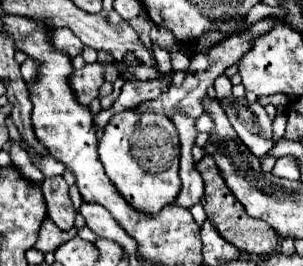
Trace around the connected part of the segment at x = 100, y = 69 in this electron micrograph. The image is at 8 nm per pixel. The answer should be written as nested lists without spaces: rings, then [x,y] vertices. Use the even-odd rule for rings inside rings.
[[[87,63],[81,69],[75,69],[69,77],[69,85],[75,93],[75,99],[81,105],[89,105],[99,97],[99,89],[105,83],[105,63]]]

